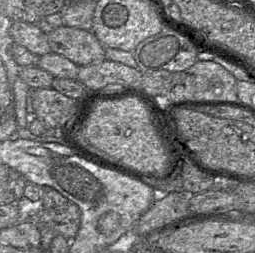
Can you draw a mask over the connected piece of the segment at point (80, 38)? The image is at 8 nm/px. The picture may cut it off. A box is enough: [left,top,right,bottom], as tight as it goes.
[47,26,105,66]

